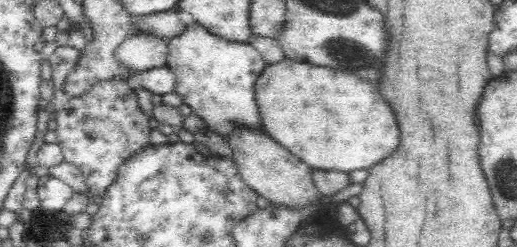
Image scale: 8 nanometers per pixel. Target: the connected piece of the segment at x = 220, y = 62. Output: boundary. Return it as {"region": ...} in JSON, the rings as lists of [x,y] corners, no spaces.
{"region":[[[187,22],[182,30],[164,39],[167,45],[166,65],[175,72],[177,82],[175,91],[182,96],[182,102],[189,104],[192,111],[206,118],[210,130],[222,136],[228,131],[233,121],[260,126],[255,104],[253,82],[267,66],[261,52],[251,43],[239,39],[230,39],[210,32],[201,22]]]}

